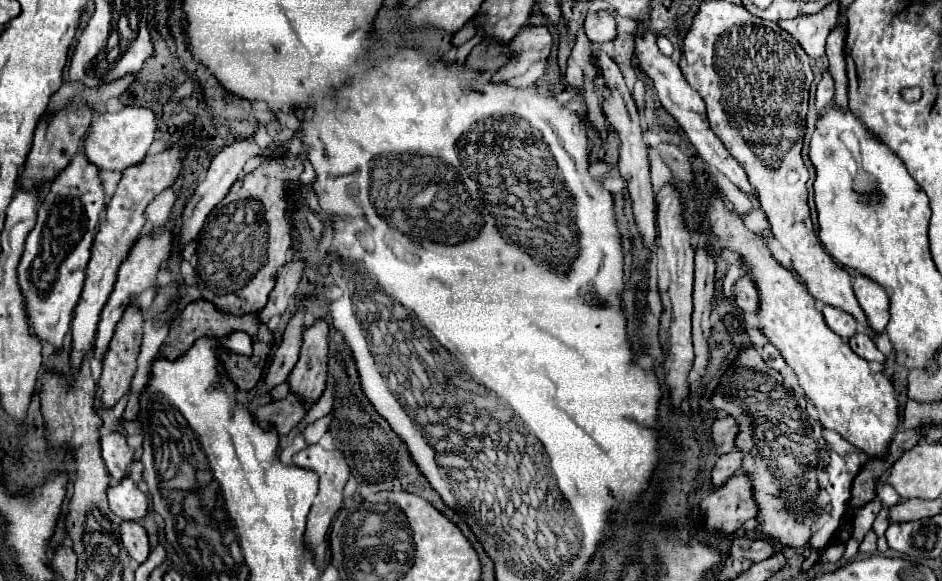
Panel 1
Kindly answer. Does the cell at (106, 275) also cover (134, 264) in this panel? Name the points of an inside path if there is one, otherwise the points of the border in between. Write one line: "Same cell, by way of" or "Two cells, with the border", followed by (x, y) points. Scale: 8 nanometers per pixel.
Two cells, with the border (92, 352), (102, 308), (108, 302), (108, 298), (114, 289), (117, 273), (122, 262), (128, 257), (129, 251), (137, 239)

